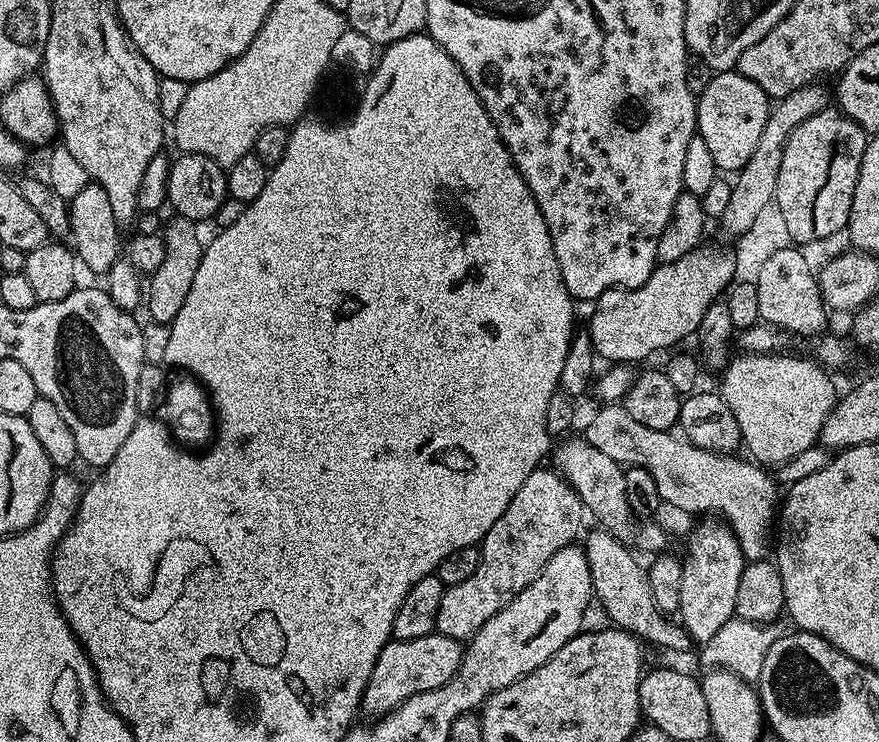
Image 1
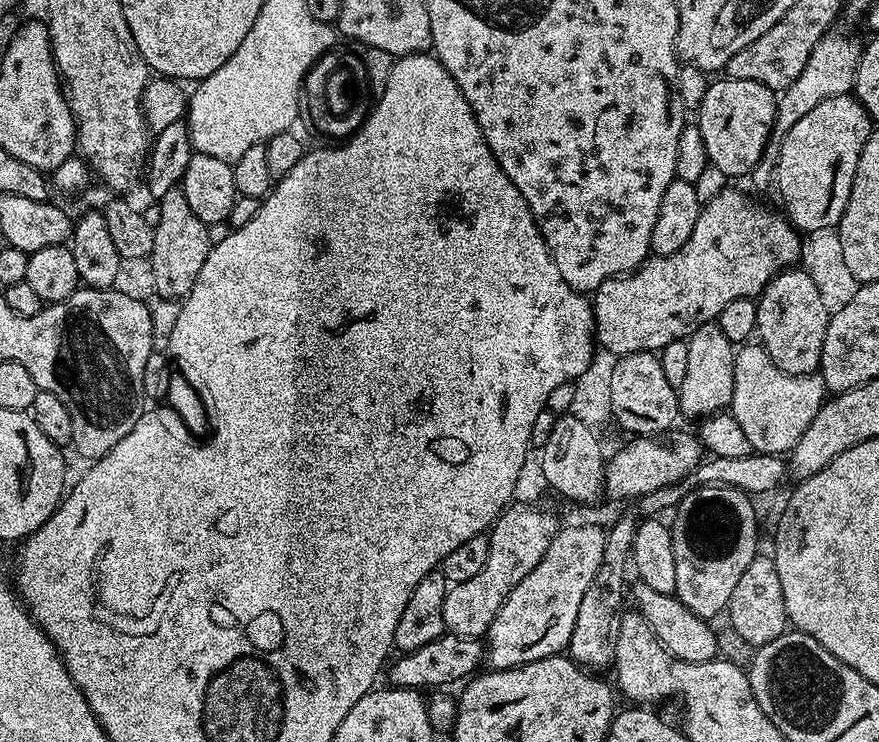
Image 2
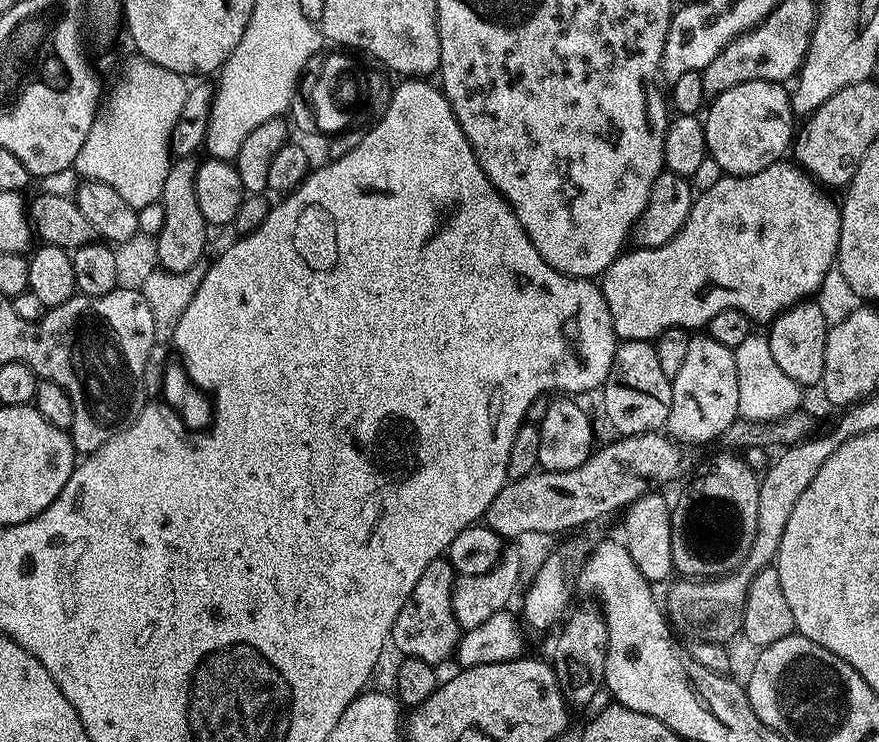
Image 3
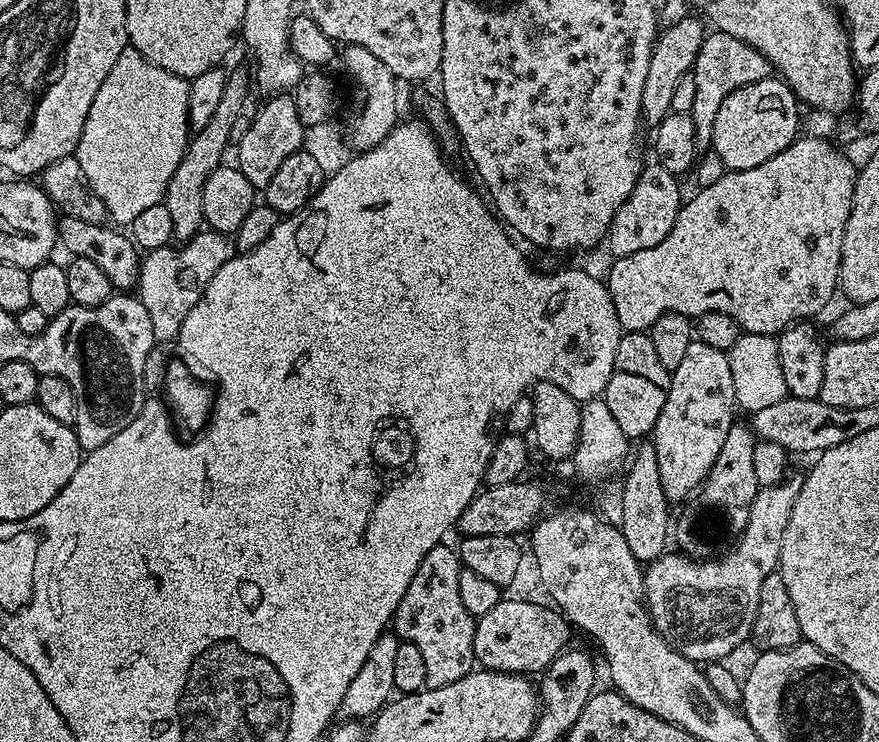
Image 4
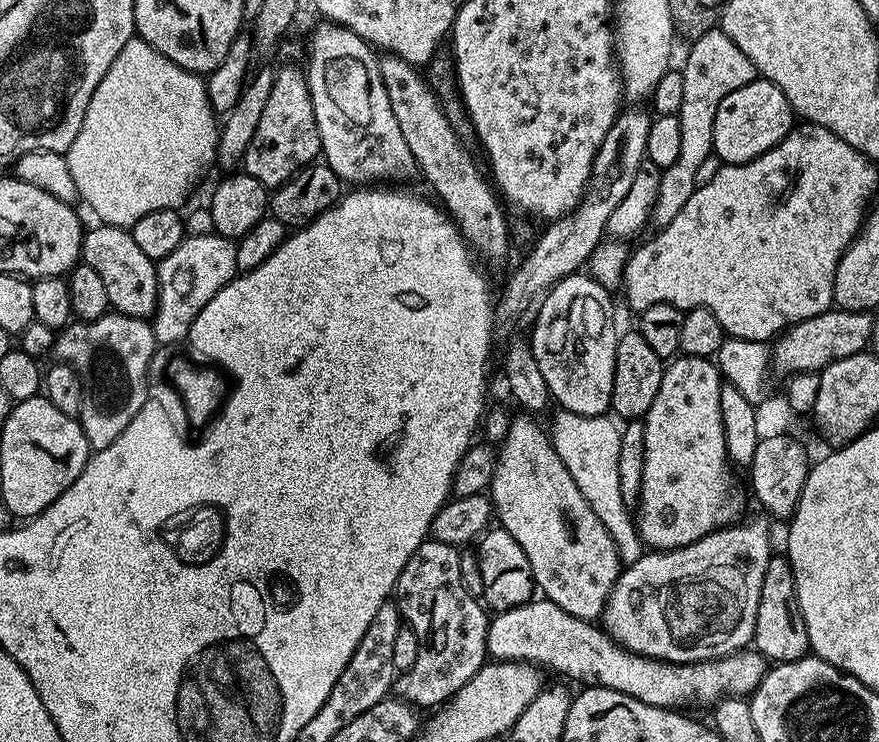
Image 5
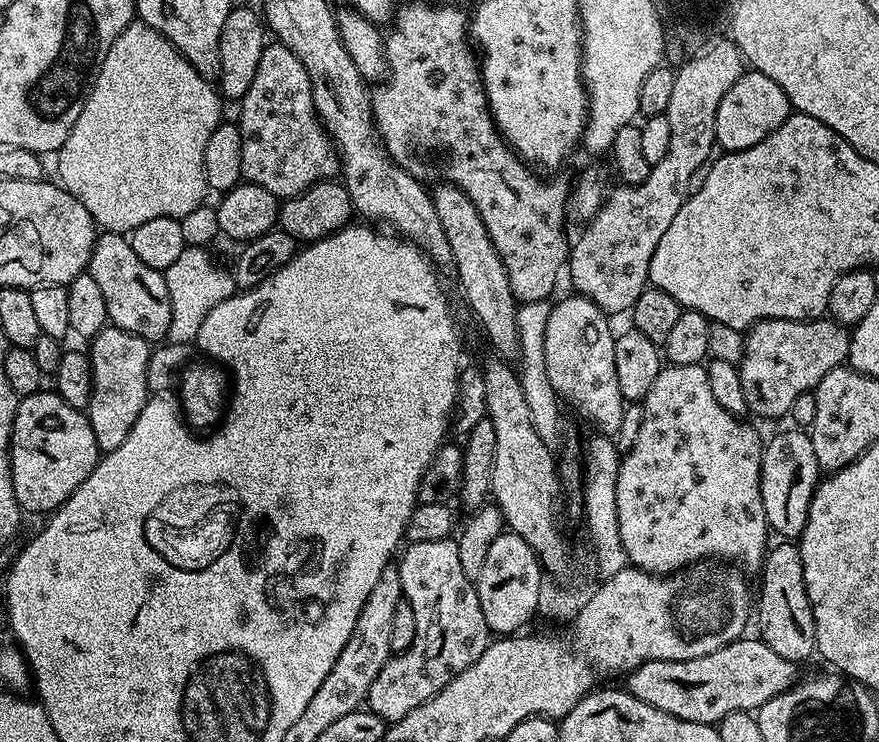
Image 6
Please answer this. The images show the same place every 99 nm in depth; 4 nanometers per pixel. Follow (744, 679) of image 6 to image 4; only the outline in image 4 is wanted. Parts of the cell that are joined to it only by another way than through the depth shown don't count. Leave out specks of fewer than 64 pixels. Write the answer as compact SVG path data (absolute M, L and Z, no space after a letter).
M501 598L494 610L478 617L474 630L476 664L489 672L543 673L559 652L569 647L573 629L555 607Z

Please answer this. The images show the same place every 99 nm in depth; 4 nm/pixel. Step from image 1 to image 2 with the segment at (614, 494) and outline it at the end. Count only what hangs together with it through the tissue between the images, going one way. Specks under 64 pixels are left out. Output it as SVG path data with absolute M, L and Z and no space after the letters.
M571 414L557 415L550 438L538 448L540 472L544 480L560 496L576 504L592 504L601 498L604 489L606 453L600 449L597 433Z

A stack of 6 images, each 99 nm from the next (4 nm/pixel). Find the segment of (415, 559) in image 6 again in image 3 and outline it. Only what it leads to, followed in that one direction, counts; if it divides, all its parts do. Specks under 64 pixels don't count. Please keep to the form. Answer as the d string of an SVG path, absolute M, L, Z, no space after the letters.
M447 558L430 562L422 578L414 585L410 598L406 598L406 606L398 610L398 618L392 627L391 647L401 652L401 657L422 659L430 665L440 666L444 659L451 657L456 644L462 635L460 623L454 618L452 605L452 588L456 584L456 571Z

